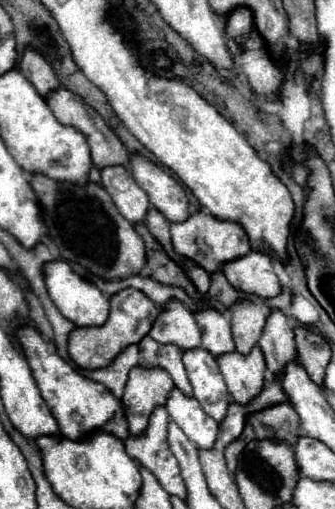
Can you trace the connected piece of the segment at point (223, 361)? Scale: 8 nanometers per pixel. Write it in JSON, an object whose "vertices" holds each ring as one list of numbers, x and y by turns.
{"vertices":[[255,345,247,355,239,355,237,351,219,355,217,363,235,403,245,405,263,389,265,359,259,345]]}

